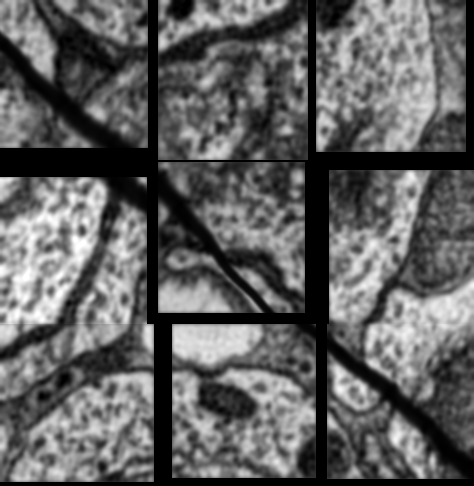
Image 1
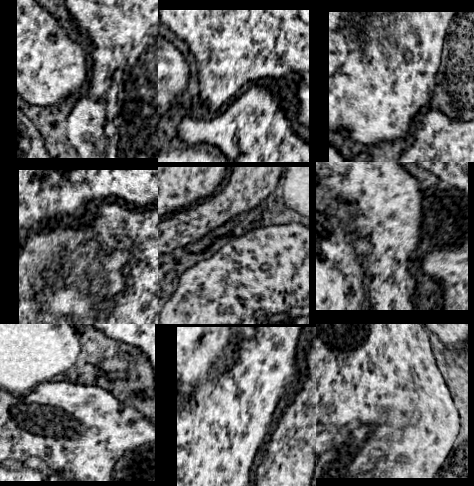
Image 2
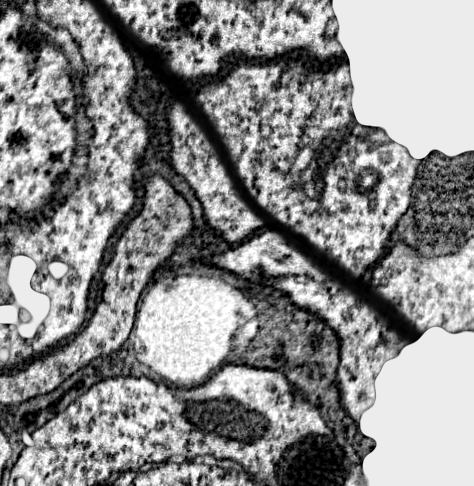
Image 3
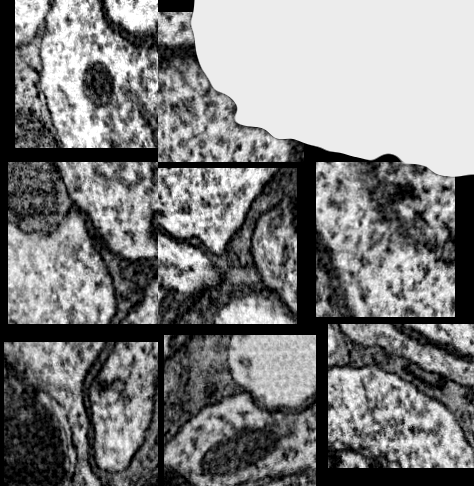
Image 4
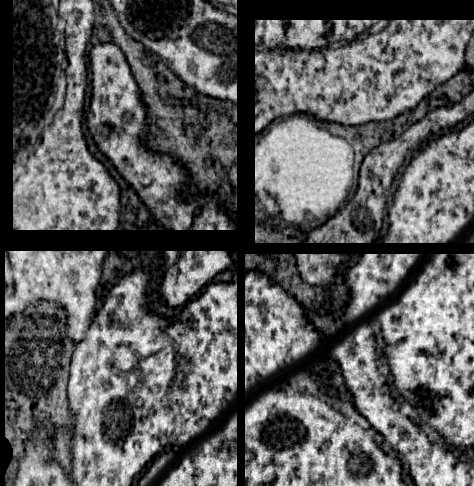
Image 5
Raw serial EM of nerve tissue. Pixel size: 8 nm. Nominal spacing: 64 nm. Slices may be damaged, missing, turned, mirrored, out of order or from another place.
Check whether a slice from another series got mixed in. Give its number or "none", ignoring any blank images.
none

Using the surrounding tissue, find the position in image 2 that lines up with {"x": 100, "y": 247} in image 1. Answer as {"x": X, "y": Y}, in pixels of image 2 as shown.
{"x": 271, "y": 411}

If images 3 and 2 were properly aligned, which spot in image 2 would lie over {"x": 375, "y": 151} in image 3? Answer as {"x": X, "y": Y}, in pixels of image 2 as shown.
{"x": 390, "y": 453}

